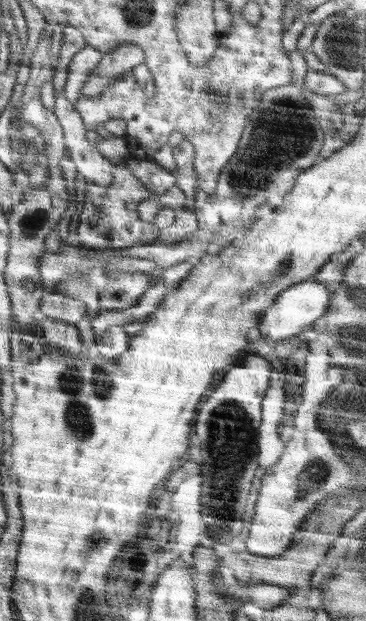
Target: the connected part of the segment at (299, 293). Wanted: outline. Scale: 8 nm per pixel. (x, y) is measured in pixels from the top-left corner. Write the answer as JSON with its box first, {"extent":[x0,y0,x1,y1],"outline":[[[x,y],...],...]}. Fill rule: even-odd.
{"extent":[258,277,329,340],"outline":[[[309,277],[307,281],[298,283],[299,286],[291,286],[291,290],[287,290],[287,294],[283,294],[283,298],[279,298],[279,302],[271,305],[271,310],[267,310],[267,314],[263,315],[263,322],[258,322],[258,329],[262,338],[266,340],[285,340],[285,336],[295,336],[297,332],[301,332],[301,328],[313,324],[317,318],[323,316],[323,312],[327,310],[329,304],[329,292],[323,284],[319,284],[314,277]]]}

